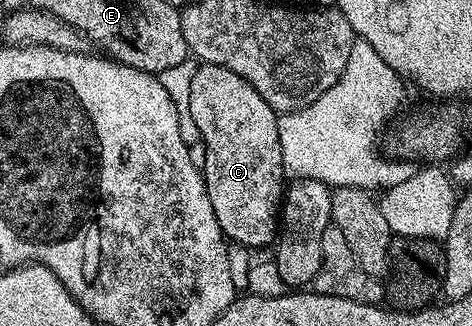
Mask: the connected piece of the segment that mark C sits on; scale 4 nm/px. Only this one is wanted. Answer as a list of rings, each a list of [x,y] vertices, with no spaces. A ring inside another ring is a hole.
[[[204,63],[194,71],[194,75],[190,79],[189,119],[192,121],[192,129],[195,132],[200,132],[200,137],[204,140],[202,172],[204,174],[204,182],[206,183],[206,195],[210,195],[210,207],[214,207],[214,215],[218,218],[218,227],[222,227],[225,238],[232,243],[237,241],[238,244],[245,245],[248,249],[260,249],[263,245],[268,244],[268,246],[271,246],[278,237],[278,214],[286,188],[286,174],[284,172],[282,151],[278,143],[277,116],[276,110],[270,107],[270,103],[266,103],[266,99],[262,99],[262,95],[258,95],[258,91],[254,91],[254,87],[250,87],[250,83],[246,83],[246,79],[242,79],[242,75],[234,75],[234,71],[230,71],[226,67]]]

